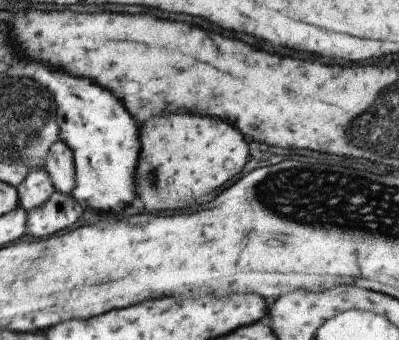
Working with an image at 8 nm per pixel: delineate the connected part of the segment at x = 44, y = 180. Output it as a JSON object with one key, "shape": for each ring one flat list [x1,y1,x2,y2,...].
{"shape":[[28,166,28,173,18,187,18,204,25,210,41,206,58,192,49,173,43,166]]}

